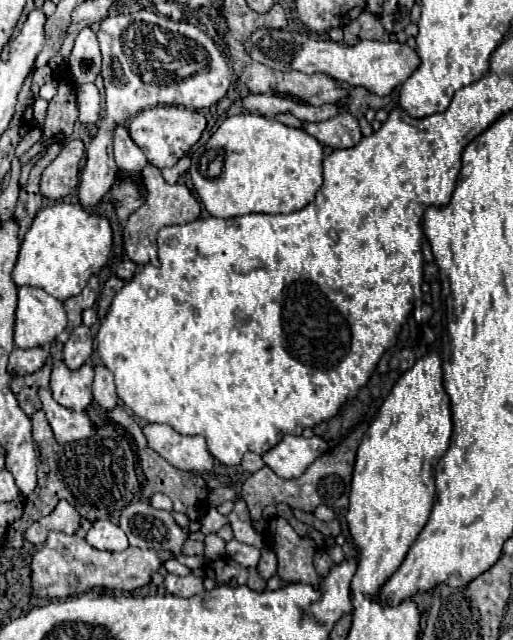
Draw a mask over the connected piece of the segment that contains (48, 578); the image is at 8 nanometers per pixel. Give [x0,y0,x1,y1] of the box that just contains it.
[32,532,168,598]

